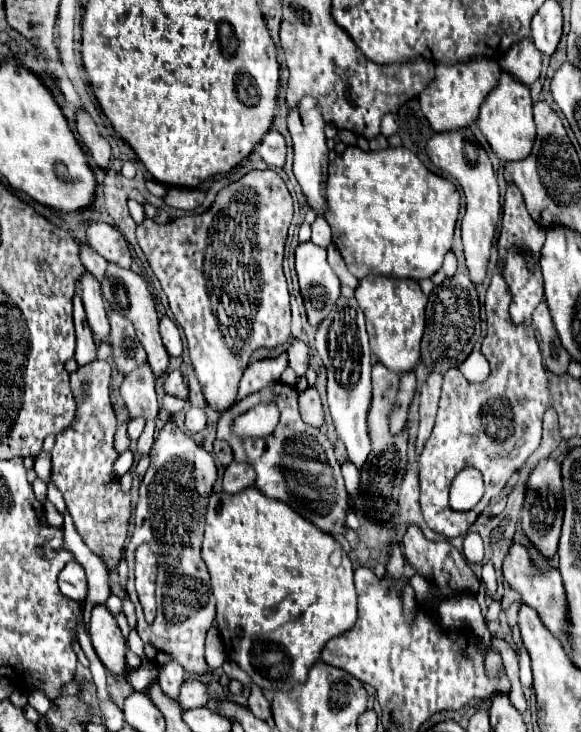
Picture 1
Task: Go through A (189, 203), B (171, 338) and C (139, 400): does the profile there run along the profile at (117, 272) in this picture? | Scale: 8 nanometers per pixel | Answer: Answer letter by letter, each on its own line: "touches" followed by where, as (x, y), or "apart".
A: apart
B: touches (161, 337)
C: touches (151, 370)

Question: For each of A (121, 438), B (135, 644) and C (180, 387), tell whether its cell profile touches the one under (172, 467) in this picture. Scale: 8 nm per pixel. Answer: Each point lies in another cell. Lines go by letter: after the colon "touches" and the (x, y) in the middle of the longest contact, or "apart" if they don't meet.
A: apart
B: touches (141, 640)
C: apart

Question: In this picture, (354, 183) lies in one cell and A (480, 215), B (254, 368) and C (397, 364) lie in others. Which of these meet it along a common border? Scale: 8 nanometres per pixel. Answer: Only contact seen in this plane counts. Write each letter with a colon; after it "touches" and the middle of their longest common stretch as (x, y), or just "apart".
A: touches (451, 178)
B: apart
C: touches (390, 277)

